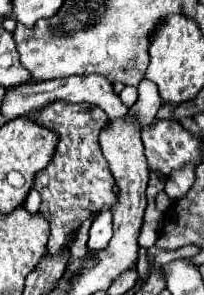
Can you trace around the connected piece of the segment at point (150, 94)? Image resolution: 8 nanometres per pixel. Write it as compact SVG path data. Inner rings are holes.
M143 79L137 89L138 99L125 117L137 117L137 121L141 123L141 127L145 127L154 120L161 106L162 99L159 95L157 85L152 81Z

